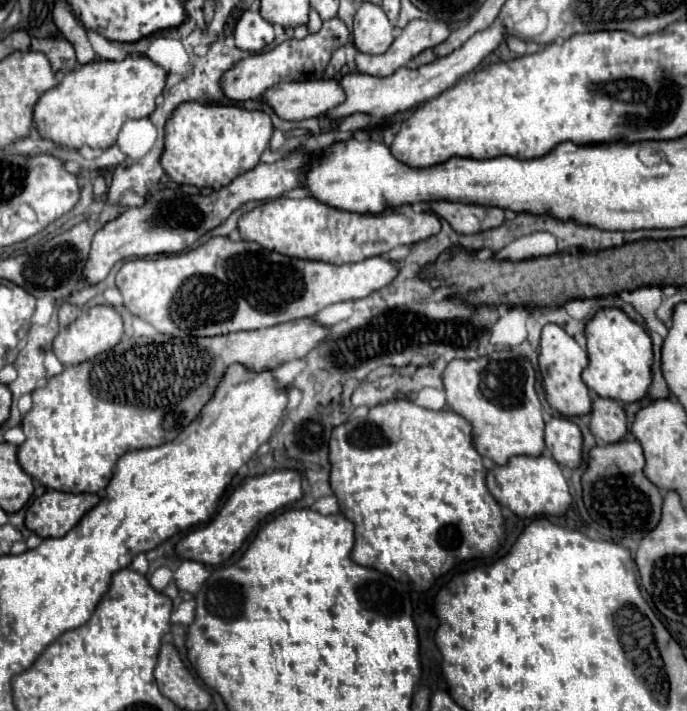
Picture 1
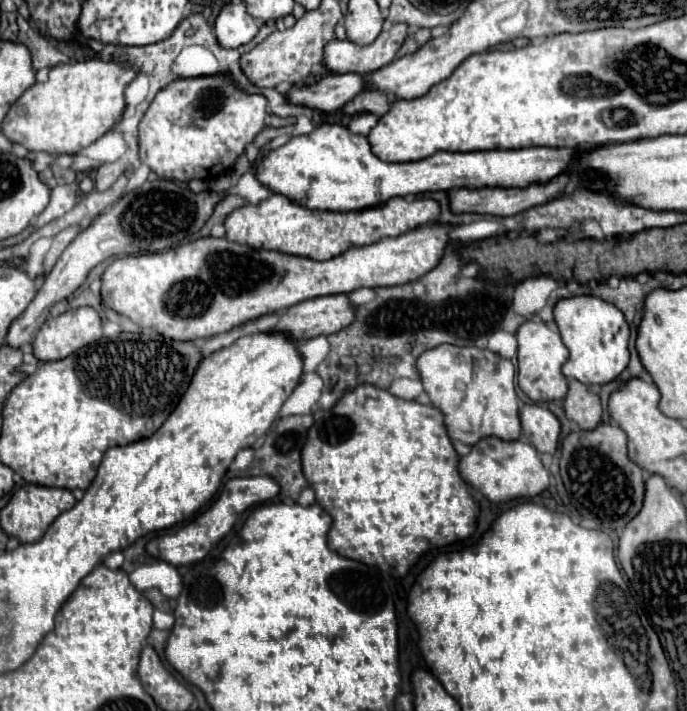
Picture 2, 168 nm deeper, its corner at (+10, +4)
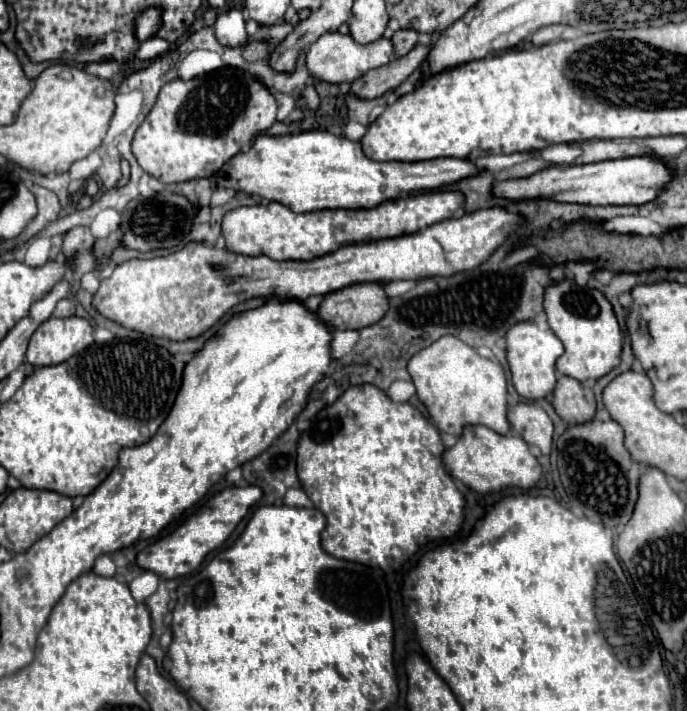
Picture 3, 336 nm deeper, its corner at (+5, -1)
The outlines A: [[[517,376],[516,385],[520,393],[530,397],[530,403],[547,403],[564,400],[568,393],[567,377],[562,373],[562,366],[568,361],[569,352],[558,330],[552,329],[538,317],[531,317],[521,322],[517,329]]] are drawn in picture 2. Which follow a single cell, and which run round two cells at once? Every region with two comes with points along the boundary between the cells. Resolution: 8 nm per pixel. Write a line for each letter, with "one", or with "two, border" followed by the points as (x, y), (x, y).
A: one

